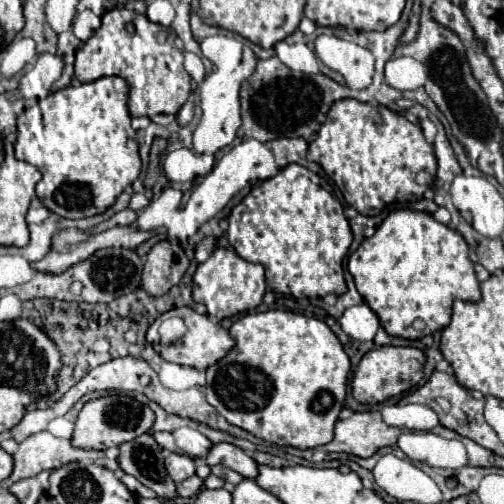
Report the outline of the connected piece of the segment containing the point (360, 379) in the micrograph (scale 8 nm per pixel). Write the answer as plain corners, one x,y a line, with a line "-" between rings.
379,346
369,350
353,376
351,392
353,398
361,404
377,404
383,400
389,400
401,392
407,392
411,386
415,386
423,378
425,368
425,352
413,346

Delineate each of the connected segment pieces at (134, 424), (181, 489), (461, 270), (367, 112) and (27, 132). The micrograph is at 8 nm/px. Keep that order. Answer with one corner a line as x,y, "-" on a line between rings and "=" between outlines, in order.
127,394
101,396
95,400
89,400
79,412
79,418
75,422
75,432
73,432
73,446
85,448
85,450
107,450
111,446
131,442
141,434
149,434
153,428
153,422
155,422
153,410
137,402
135,398
=
195,474
195,476
179,482
179,484
177,484
177,492
179,492
181,498
189,498
189,496
193,496
201,486
203,486
203,480
=
393,210
375,234
359,244
359,248
349,256
349,272
355,278
355,286
365,302
377,312
381,326
391,336
401,338
423,338
423,334
433,334
435,330
443,330
451,320
453,300
479,300
479,282
475,278
473,262
469,260
469,246
465,238
451,230
449,226
437,222
427,212
417,210
=
355,98
337,100
331,106
331,110
327,112
327,120
317,132
317,138
309,144
309,160
317,162
327,172
327,176
337,184
345,202
365,216
377,216
391,202
421,200
427,186
419,186
415,182
415,174
419,170
435,174
437,170
437,158
433,146
425,140
419,124
411,124
405,116
389,110
387,106
367,104
=
107,76
89,84
57,90
33,108
27,108
17,118
15,158
29,162
43,174
43,178
37,182
37,196
41,198
45,208
63,218
95,216
113,206
117,196
137,180
141,158
137,148
137,134
131,128
127,98
129,86
125,84
125,80
119,76

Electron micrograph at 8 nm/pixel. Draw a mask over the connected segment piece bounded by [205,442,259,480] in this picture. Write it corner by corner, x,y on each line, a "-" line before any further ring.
225,442
215,444
209,452
209,456
205,458
205,462
209,466
221,464
225,468
231,468
231,470
239,472
243,478
251,478
251,480
255,480
257,474
259,474
257,472
257,462
249,454
245,454
241,448
237,448
233,444
225,444

